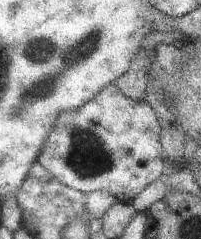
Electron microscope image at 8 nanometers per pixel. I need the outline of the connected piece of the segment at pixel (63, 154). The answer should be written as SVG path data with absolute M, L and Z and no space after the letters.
M115 84L109 85L99 96L74 113L58 116L55 131L50 132L40 160L61 181L87 194L110 190L120 201L133 201L154 181L169 172L166 150L162 147L165 124L160 114L147 100L139 102L127 96Z

